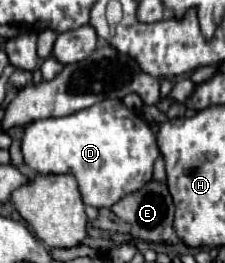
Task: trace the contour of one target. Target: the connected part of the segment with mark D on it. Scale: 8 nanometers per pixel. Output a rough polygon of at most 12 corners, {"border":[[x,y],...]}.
{"border":[[103,100],[25,128],[35,174],[107,208],[153,178],[151,126]]}

